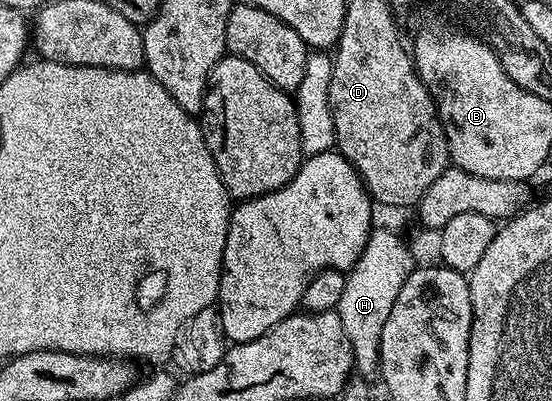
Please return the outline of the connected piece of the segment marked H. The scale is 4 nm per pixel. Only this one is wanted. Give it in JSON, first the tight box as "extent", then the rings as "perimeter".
{"extent":[335,228,415,381],"perimeter":[[[376,228],[367,240],[365,251],[348,272],[344,294],[335,312],[354,351],[354,370],[362,380],[369,381],[371,377],[378,376],[381,330],[389,319],[389,312],[400,295],[405,279],[414,268],[415,262],[404,241],[387,229]]]}

